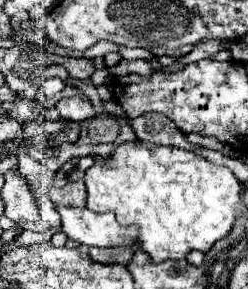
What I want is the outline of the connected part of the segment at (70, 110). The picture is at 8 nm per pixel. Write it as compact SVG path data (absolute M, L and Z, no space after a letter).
M74 95L74 97L60 99L56 103L56 109L58 109L60 117L70 119L70 121L78 121L78 123L86 121L86 119L92 119L96 115L90 99L86 99L84 95Z

